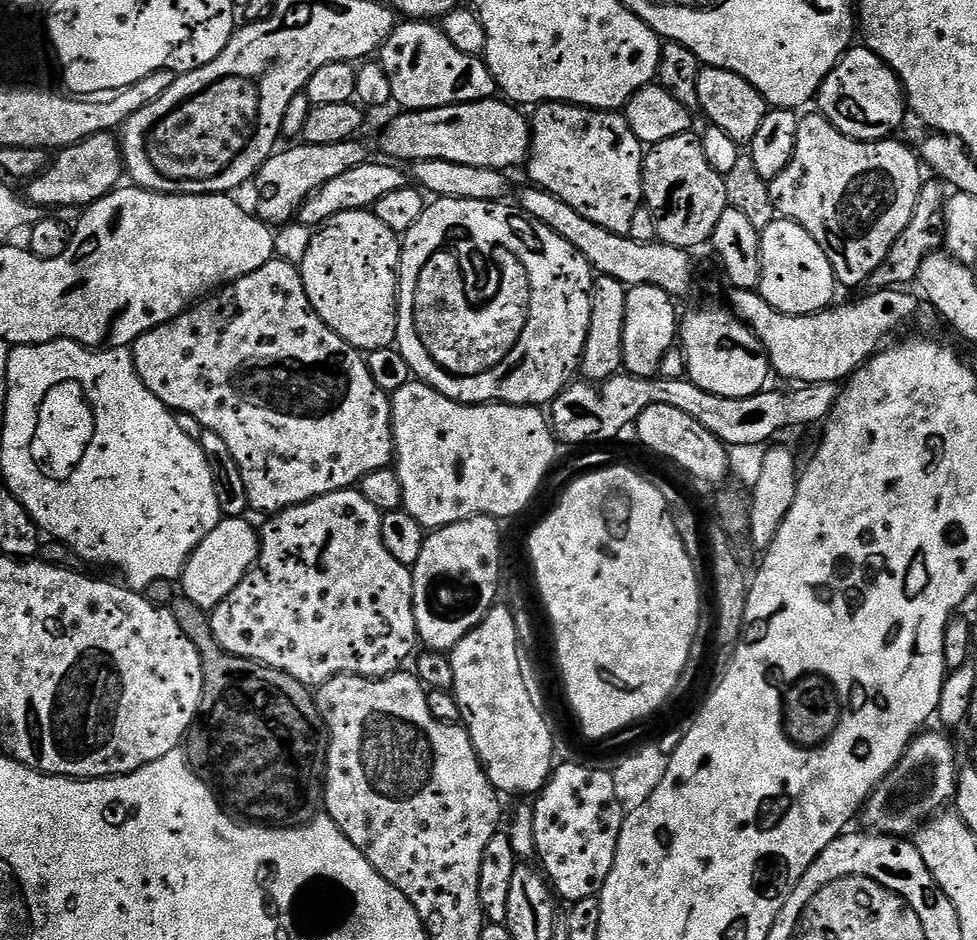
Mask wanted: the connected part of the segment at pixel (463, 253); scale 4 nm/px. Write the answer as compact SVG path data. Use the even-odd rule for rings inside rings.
M433 199L431 203L425 207L422 218L418 218L418 222L414 222L414 226L410 226L410 230L403 233L402 236L402 243L400 245L400 271L398 273L398 307L396 309L395 347L399 348L402 358L406 358L406 362L410 366L413 377L415 377L419 383L429 384L431 388L438 390L438 394L442 394L451 400L456 400L459 404L551 405L554 399L559 396L569 384L573 383L574 377L577 375L580 359L582 358L582 350L586 346L586 334L590 330L590 306L592 305L593 279L594 273L590 265L586 262L586 258L582 258L582 254L578 254L578 250L574 250L574 246L570 246L570 242L566 242L566 238L554 234L554 230L550 230L550 226L546 226L542 222L538 222L534 217L528 216L525 212L520 211L519 207L512 205L511 208L508 202L497 202L495 200L491 200L490 202L474 202L473 200Z

